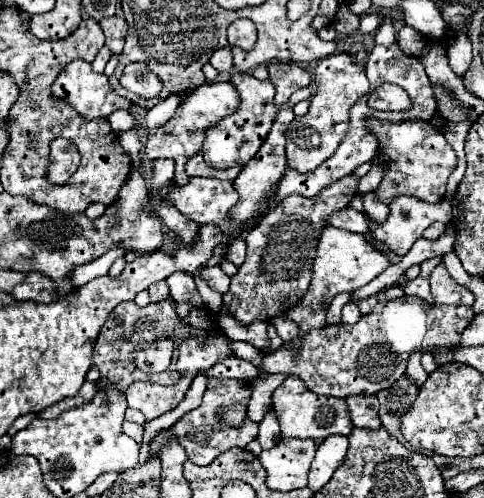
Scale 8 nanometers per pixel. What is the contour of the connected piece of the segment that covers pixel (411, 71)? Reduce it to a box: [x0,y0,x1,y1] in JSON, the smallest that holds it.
[365,17,437,123]

